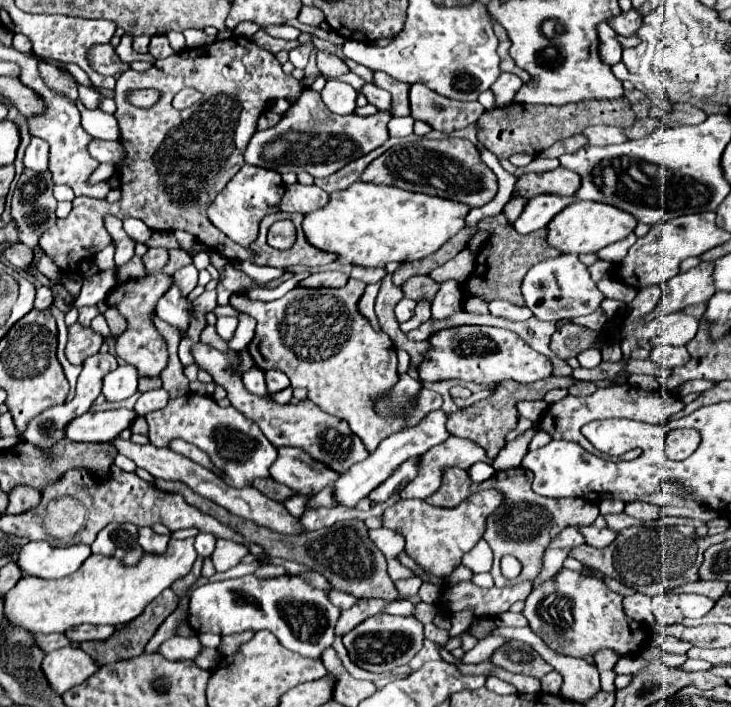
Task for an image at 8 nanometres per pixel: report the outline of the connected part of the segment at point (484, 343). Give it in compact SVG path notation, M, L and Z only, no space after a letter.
M461 325L453 329L441 329L429 339L429 351L419 365L419 379L443 381L461 379L479 385L495 385L503 379L515 379L519 383L533 383L551 375L551 363L541 353L533 351L517 333L499 327Z

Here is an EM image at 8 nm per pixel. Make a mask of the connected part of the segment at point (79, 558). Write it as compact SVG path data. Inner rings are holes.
M29 541L19 551L17 567L25 575L41 579L59 579L75 573L89 555L91 549L83 543L69 547L53 547L47 541Z

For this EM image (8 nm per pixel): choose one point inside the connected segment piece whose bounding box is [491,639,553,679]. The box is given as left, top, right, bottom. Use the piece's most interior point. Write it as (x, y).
(518, 657)

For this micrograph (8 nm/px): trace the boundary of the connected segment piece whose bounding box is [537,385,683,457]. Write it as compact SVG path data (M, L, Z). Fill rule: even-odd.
M615 385L615 387L597 389L593 395L587 395L587 397L567 395L565 399L549 405L547 415L543 415L537 425L537 431L549 433L551 439L575 441L589 453L601 457L601 453L597 453L597 450L579 431L585 423L595 421L595 419L609 419L611 413L613 413L613 417L625 417L625 419L635 419L635 421L643 421L643 423L665 423L665 421L669 421L671 415L675 415L681 409L683 409L683 401L677 399L673 393L663 397L659 391L651 393L651 391L643 391L639 387L633 387L633 385ZM611 407L613 407L613 411L611 411Z

